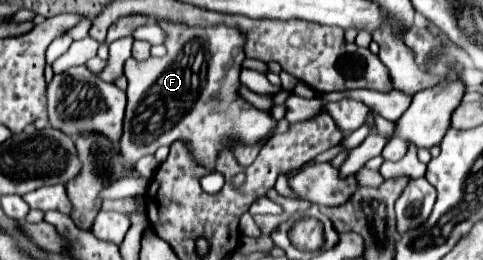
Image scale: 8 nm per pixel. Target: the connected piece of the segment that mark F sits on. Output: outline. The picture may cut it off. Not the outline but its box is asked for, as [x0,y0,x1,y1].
[118,19,276,171]

